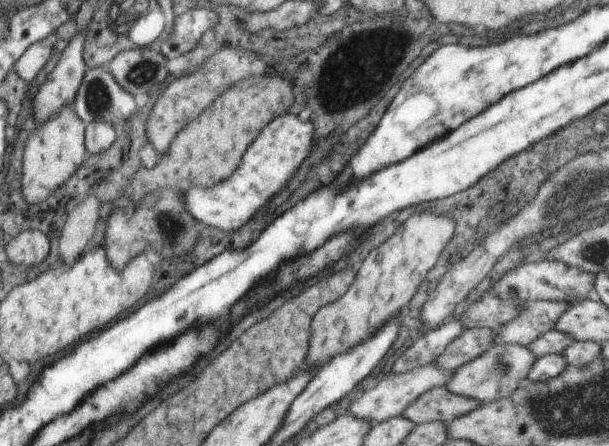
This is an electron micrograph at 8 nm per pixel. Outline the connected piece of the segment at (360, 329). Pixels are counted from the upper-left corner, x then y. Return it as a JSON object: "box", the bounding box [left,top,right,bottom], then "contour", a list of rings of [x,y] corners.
{"box":[305,213,454,368],"contour":[[[416,213],[392,233],[382,245],[370,251],[362,261],[354,283],[337,301],[322,307],[312,321],[312,337],[305,366],[320,368],[338,353],[360,345],[372,337],[384,323],[396,315],[403,316],[428,271],[436,266],[440,254],[454,233],[454,217],[432,213]]]}

